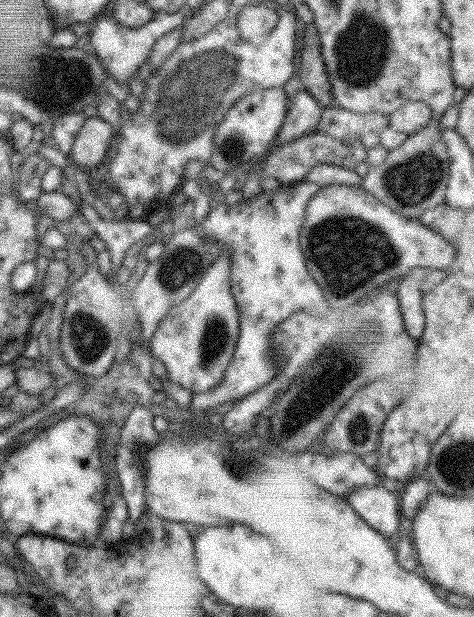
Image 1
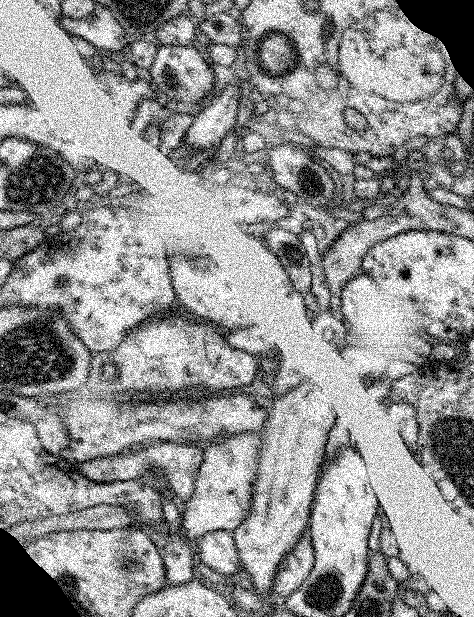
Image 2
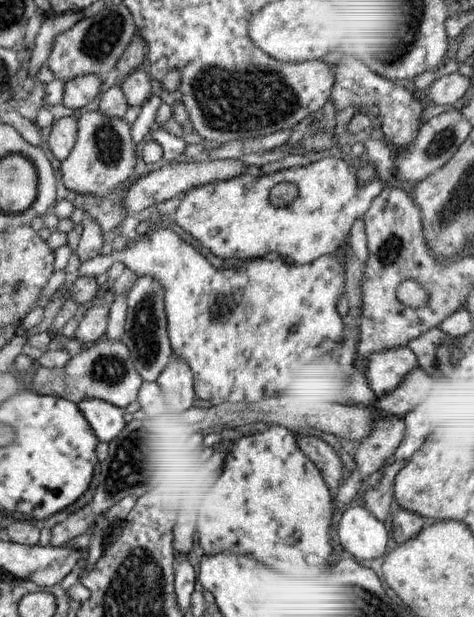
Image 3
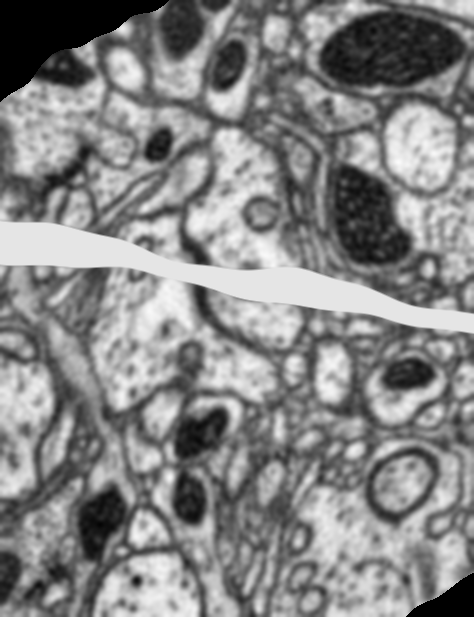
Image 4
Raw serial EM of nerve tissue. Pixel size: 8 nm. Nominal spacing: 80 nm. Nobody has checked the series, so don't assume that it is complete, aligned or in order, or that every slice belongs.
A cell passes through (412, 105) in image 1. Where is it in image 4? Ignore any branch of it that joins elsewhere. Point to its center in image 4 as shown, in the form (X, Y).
(275, 31)

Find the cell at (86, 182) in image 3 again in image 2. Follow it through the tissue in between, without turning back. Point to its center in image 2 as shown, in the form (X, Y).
(181, 72)

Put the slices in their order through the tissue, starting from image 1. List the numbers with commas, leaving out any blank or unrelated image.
1, 2, 4, 3

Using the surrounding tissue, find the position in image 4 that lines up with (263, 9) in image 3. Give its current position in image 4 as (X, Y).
(446, 164)

